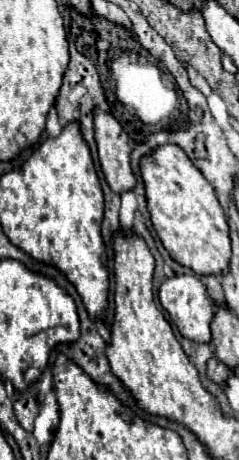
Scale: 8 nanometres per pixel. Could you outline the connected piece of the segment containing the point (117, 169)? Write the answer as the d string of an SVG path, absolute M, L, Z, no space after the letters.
M94 109L94 139L98 145L98 161L106 183L114 193L130 191L136 181L130 169L128 135L120 123L106 111Z

